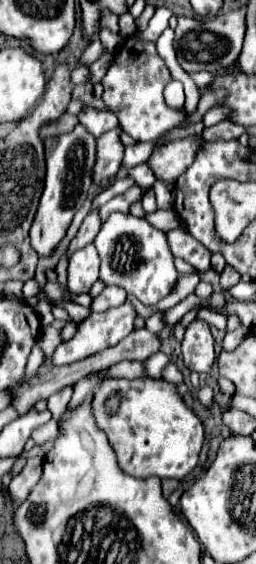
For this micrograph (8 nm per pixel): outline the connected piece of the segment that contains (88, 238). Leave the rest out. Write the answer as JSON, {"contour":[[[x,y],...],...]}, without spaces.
{"contour":[[[93,209],[93,211],[85,217],[85,221],[83,221],[83,225],[79,227],[77,235],[73,237],[73,241],[71,241],[71,245],[69,245],[67,255],[71,255],[77,247],[85,247],[85,245],[89,245],[89,243],[95,239],[95,235],[97,235],[97,231],[99,231],[99,229],[101,229],[99,209]]]}

